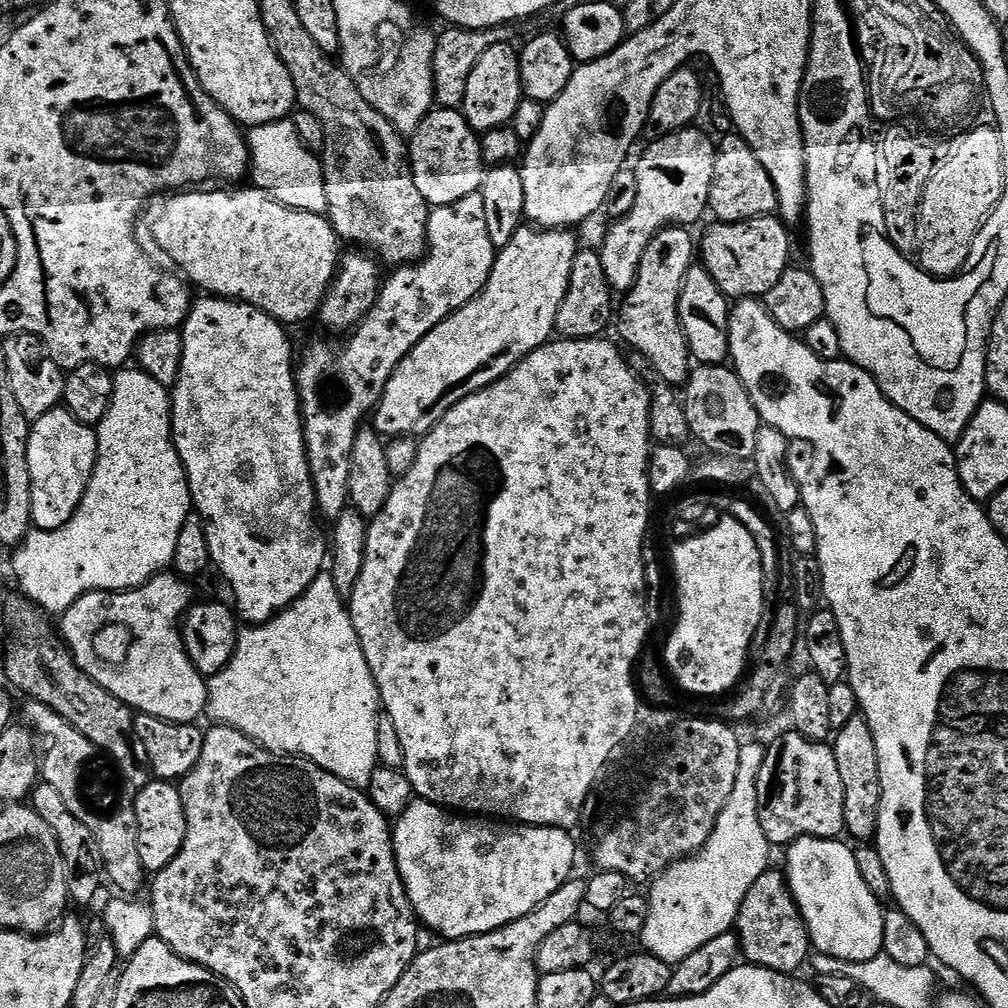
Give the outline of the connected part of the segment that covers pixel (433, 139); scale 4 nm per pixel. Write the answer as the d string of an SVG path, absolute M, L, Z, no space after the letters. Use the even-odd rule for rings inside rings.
M442 107L429 111L411 133L407 153L414 186L418 186L422 198L426 198L430 206L453 204L480 191L486 165L480 156L480 140L466 122L463 111Z

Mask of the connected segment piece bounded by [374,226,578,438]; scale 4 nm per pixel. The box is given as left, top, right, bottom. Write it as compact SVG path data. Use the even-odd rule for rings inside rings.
M521 226L518 228L514 236L510 238L510 242L503 245L503 247L497 251L492 273L484 289L479 292L470 303L458 309L453 316L448 316L438 326L434 326L434 330L430 330L430 334L426 334L422 338L422 342L418 342L418 346L414 346L414 350L410 350L408 357L394 370L394 374L390 378L390 382L386 386L386 390L382 394L379 405L374 412L374 420L376 416L374 427L376 431L380 433L381 437L422 438L453 406L458 402L462 402L462 398L466 398L470 394L474 394L478 390L490 386L494 381L502 379L503 376L505 376L507 372L511 372L520 361L526 359L535 348L541 348L543 344L547 344L553 339L556 330L558 310L564 301L564 295L568 289L568 283L570 282L570 270L574 266L574 258L578 251L574 233L575 231L572 230L541 230L536 226Z

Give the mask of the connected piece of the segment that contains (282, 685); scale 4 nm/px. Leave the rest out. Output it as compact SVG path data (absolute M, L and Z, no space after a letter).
M321 570L314 578L312 585L290 607L279 612L273 620L245 627L236 637L236 649L230 662L216 676L211 677L207 681L207 685L208 706L206 712L209 717L213 716L213 721L216 724L224 724L227 728L233 728L246 734L251 740L261 744L263 748L269 748L271 752L279 752L285 756L303 756L304 759L322 766L322 770L342 778L347 784L367 786L370 782L370 774L374 774L380 758L378 754L378 721L382 715L380 692L376 688L372 671L360 645L360 639L352 625L351 611L346 607L338 586L334 586L331 571Z

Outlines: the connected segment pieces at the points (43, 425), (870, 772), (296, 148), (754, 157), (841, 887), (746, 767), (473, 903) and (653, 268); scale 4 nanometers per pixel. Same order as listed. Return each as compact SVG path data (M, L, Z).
M63 407L50 410L31 425L28 469L32 483L32 522L39 531L52 532L70 522L94 474L97 454L96 428L78 422Z
M863 715L853 716L850 722L839 728L830 747L838 762L838 774L842 774L844 827L847 835L860 840L856 842L875 841L880 817L880 767L874 734Z
M291 118L248 128L246 139L250 157L250 180L255 187L278 203L285 204L287 208L319 216L327 213L324 165L321 157L311 152L302 142L302 138L298 138L298 130Z
M724 134L719 139L714 158L714 178L710 182L710 198L708 199L711 215L716 215L715 219L722 224L737 224L759 216L773 215L778 208L776 187L770 174L766 174L766 166L762 166L762 162L758 162L758 154L754 154L754 150L750 150L748 143L738 134Z
M800 836L787 847L788 858L784 866L799 912L808 928L811 945L815 944L874 944L880 938L880 922L885 911L882 902L874 898L870 888L859 873L857 858L853 847L846 846L841 839L819 839L816 836Z
M745 743L738 758L738 778L734 790L700 851L687 860L669 864L662 875L651 881L647 889L648 913L646 926L638 940L643 951L662 958L662 962L675 966L682 958L702 950L710 938L733 931L736 915L754 882L769 871L770 845L758 822L756 805L756 776L762 770L765 745Z
M419 798L413 799L412 804L401 814L395 817L392 828L392 845L396 855L396 865L400 871L400 877L404 883L404 889L408 895L408 901L412 904L412 910L416 913L417 921L428 932L443 938L445 941L465 940L468 936L481 936L487 932L498 930L526 914L530 914L528 909L528 832L532 829L529 824L519 822L493 822L488 818L473 818L471 815L457 814L447 808L440 808L436 804L431 804L428 800Z
M682 226L663 228L643 251L635 284L623 293L624 305L619 305L614 316L614 332L621 336L634 351L648 359L655 375L673 386L688 382L690 353L680 325L678 302L685 276L696 258L696 242L689 229Z

